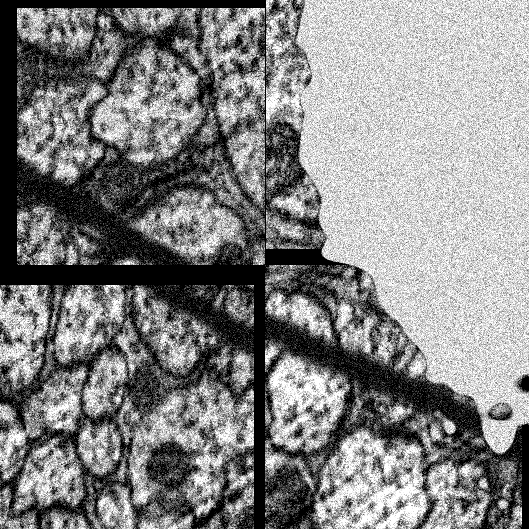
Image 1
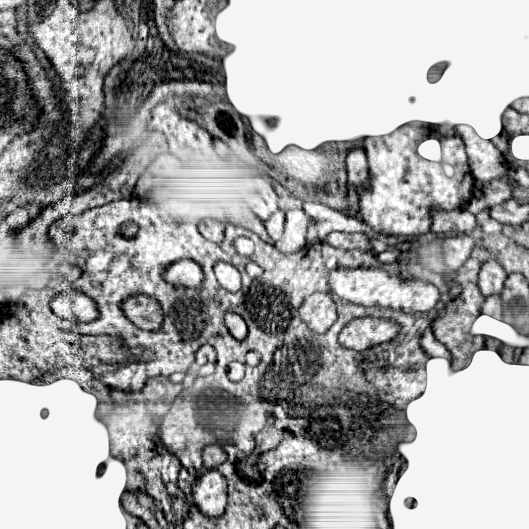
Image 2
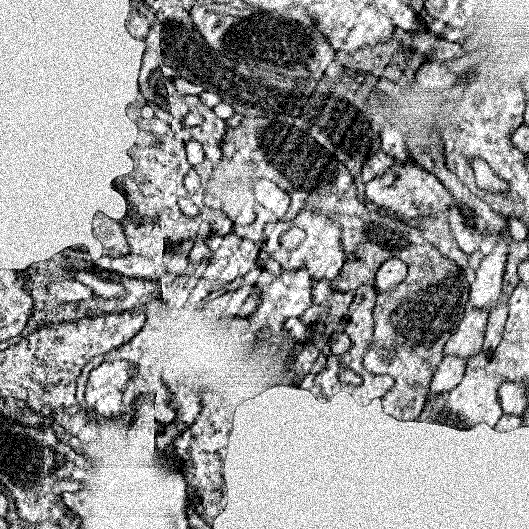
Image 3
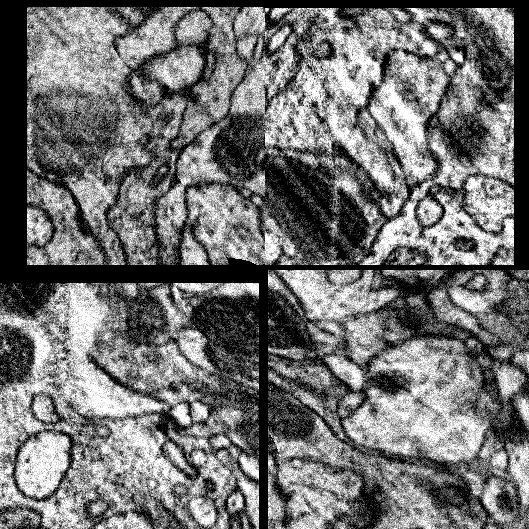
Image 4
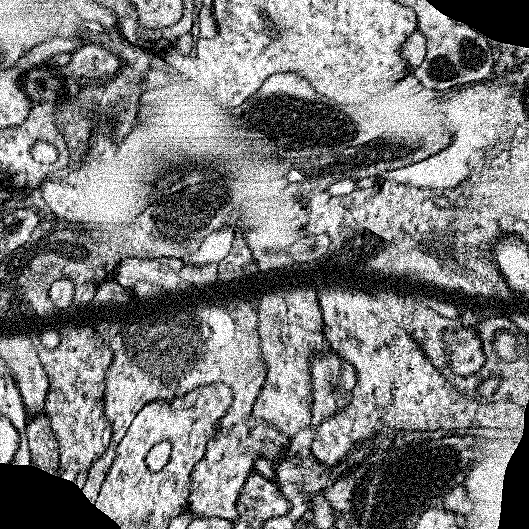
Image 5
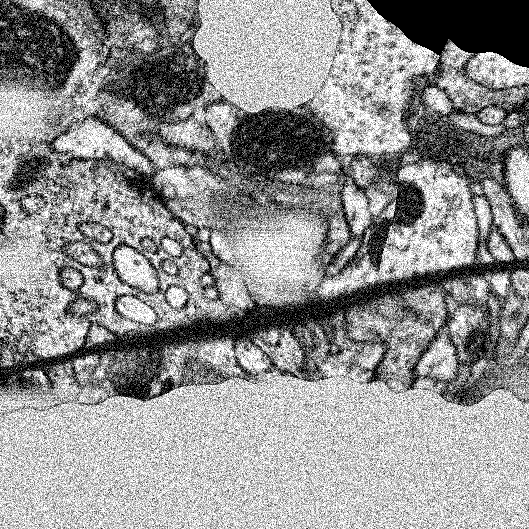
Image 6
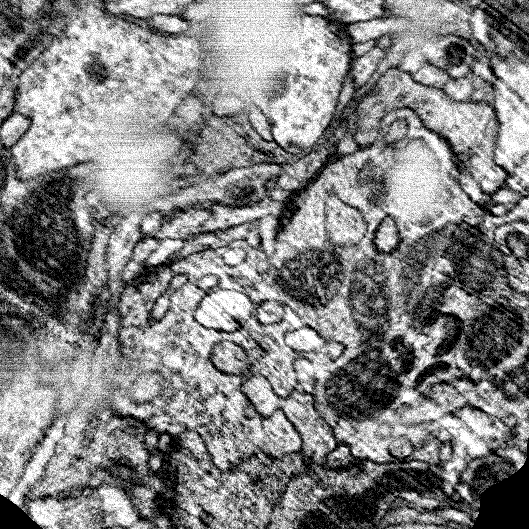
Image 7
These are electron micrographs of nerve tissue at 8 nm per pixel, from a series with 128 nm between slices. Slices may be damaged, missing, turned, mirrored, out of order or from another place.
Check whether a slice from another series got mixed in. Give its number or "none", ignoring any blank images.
1

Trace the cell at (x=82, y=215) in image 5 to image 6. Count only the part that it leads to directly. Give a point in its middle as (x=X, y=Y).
(x=419, y=231)

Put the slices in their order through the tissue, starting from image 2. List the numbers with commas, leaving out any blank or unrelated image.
2, 7, 6, 4, 5, 3

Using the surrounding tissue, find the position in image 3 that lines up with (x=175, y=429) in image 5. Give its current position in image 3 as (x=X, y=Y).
(x=221, y=426)

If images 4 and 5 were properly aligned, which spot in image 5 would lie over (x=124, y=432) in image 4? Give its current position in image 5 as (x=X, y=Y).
(x=422, y=207)

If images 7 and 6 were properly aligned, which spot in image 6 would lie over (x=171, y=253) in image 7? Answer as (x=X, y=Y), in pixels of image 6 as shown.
(x=171, y=214)

